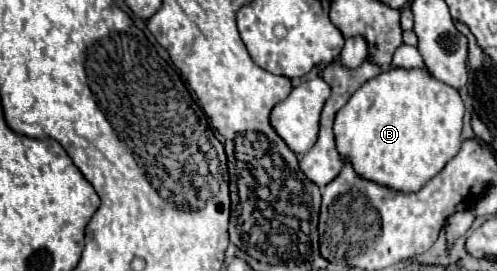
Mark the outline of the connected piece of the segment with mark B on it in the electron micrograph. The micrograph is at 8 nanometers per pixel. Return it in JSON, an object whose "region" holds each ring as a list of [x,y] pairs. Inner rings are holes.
{"region":[[[426,65],[416,69],[394,67],[368,79],[340,109],[334,123],[336,145],[344,161],[350,161],[360,177],[404,193],[412,193],[436,173],[440,173],[442,167],[460,151],[462,117],[464,105],[458,91],[450,85],[444,85],[442,81],[436,81],[436,77],[428,73]]]}

